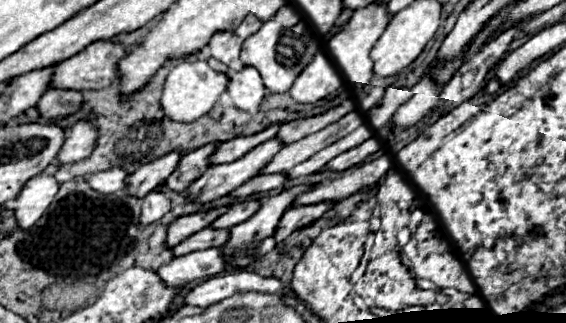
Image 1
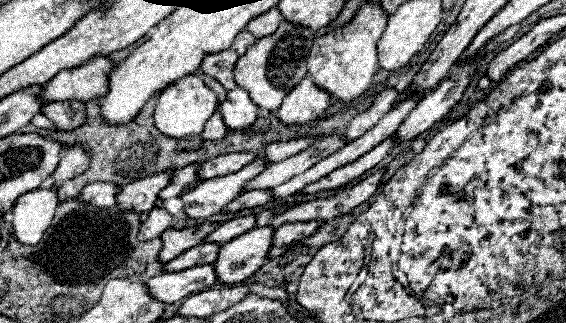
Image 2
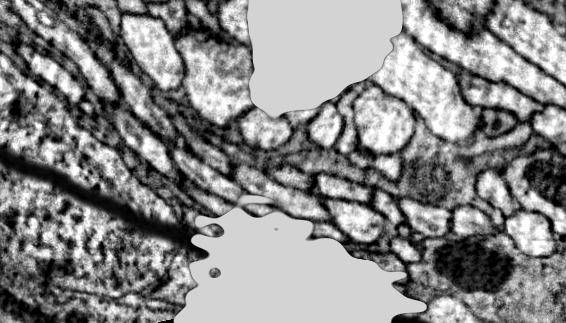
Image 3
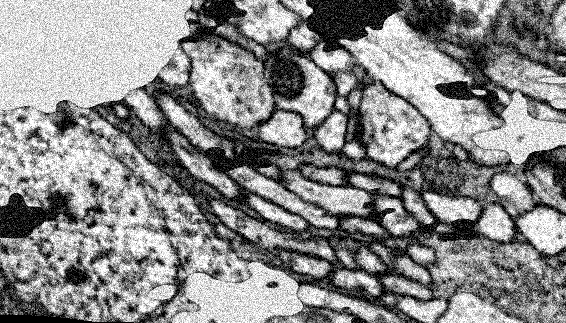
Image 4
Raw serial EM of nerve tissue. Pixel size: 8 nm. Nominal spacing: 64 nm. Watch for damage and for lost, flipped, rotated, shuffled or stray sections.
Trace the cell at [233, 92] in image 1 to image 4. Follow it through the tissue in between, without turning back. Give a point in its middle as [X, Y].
[331, 136]

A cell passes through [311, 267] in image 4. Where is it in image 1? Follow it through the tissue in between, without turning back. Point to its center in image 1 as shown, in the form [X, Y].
[293, 219]

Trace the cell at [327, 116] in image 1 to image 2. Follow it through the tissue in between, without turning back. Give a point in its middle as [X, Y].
[275, 152]

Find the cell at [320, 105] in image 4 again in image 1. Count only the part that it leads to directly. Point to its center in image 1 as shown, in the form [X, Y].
[282, 47]

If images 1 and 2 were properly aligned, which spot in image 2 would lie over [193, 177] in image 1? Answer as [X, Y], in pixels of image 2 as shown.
[197, 184]

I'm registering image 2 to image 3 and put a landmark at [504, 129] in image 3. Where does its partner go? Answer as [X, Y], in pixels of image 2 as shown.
[58, 122]

